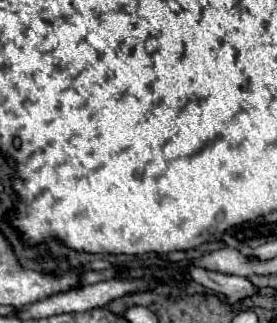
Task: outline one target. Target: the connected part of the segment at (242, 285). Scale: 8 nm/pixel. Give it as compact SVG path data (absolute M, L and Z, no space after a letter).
M191 269L189 275L201 283L203 287L225 295L227 303L233 305L245 297L251 297L255 293L259 293L259 289L245 277L235 277L235 275L221 275L221 273L213 273L213 271L205 271L205 269Z

